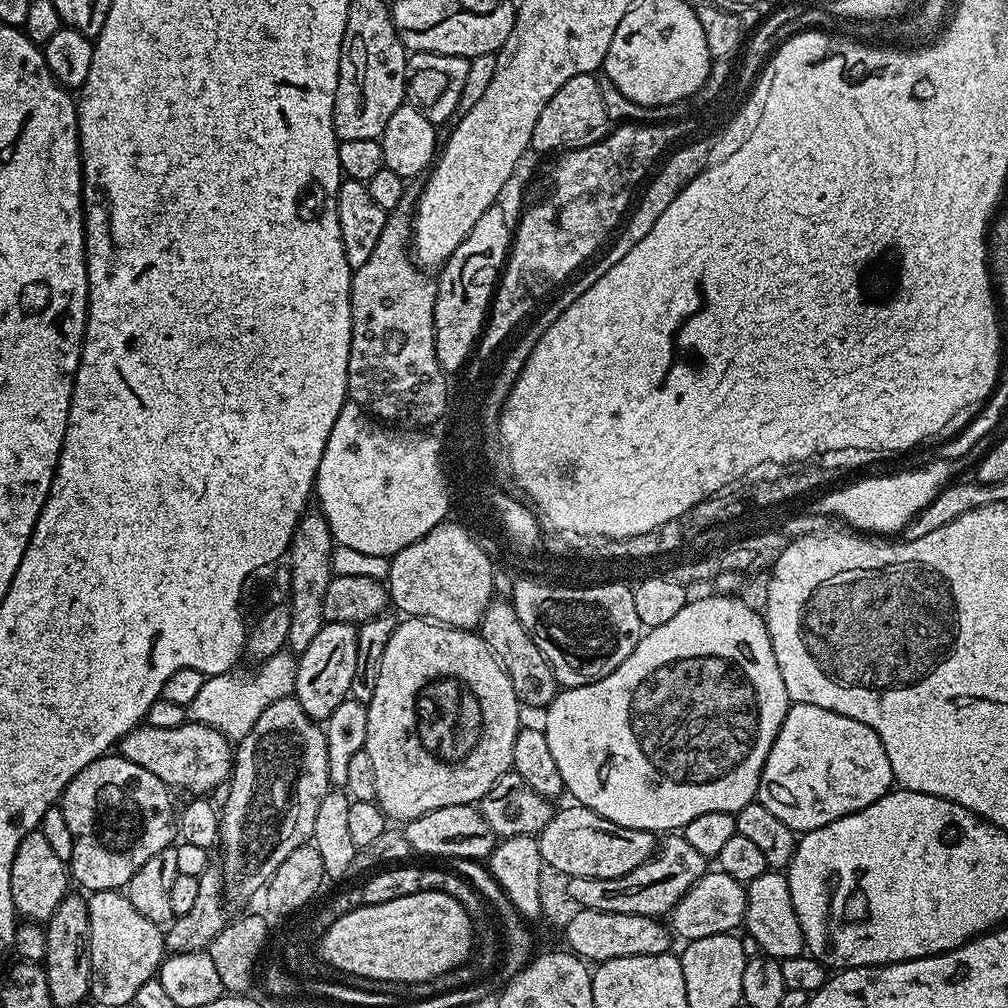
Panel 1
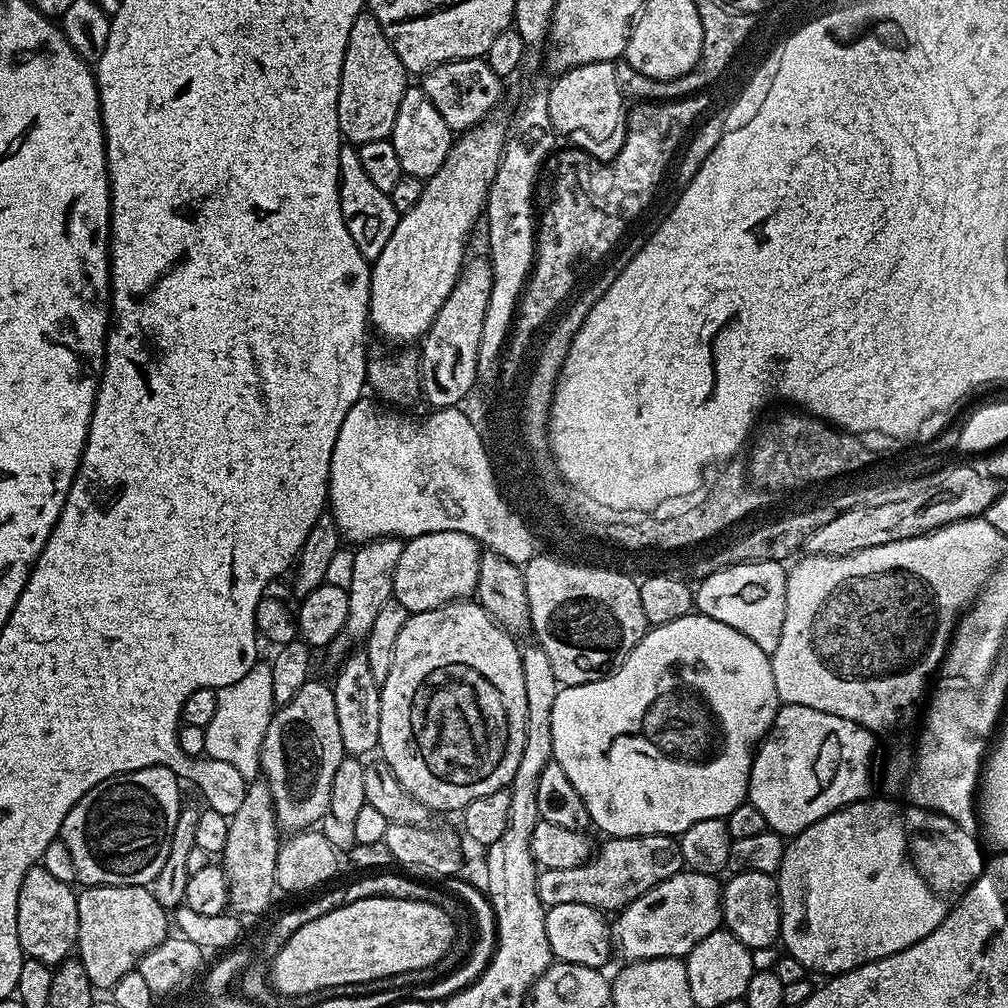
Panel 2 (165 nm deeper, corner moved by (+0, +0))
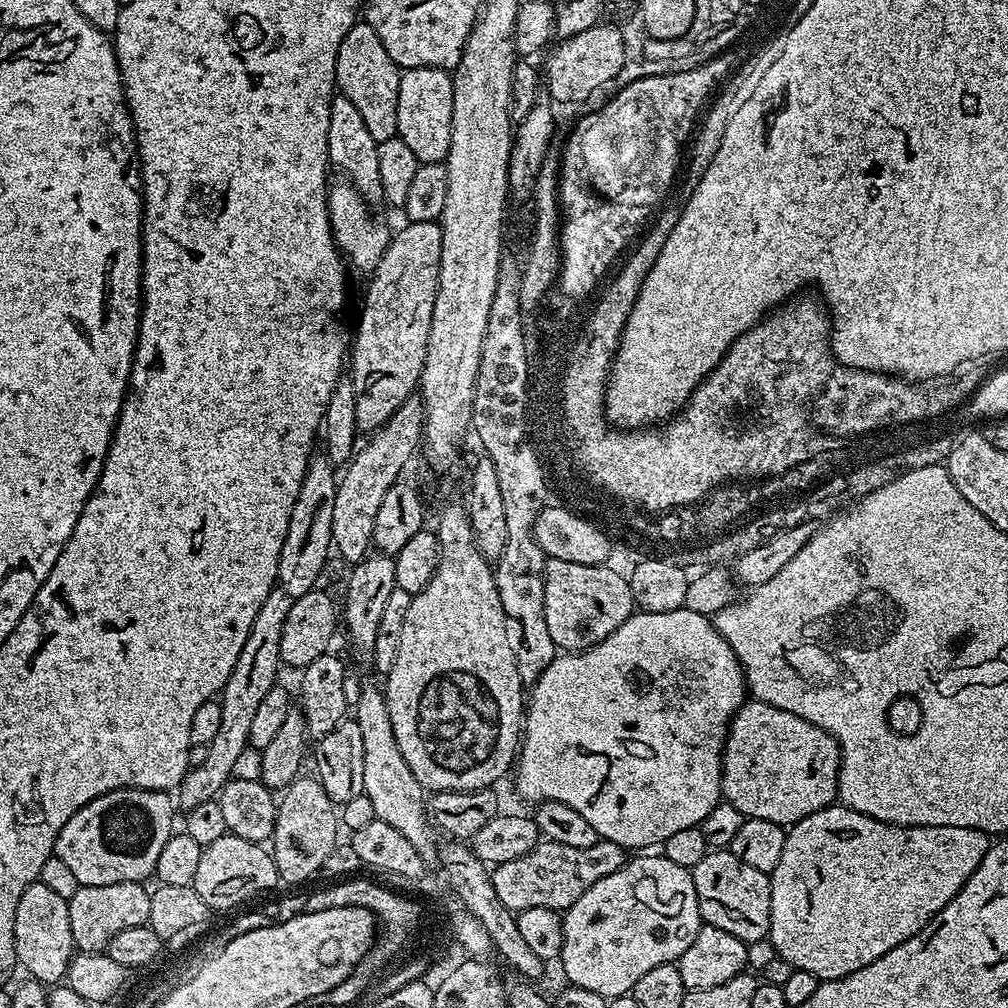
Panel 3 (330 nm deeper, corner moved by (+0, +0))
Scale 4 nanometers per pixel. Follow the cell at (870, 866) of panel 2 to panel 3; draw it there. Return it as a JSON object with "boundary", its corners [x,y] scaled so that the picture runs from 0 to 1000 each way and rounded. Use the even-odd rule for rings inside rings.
{"boundary":[[[832,796],[796,812],[781,822],[780,839],[776,839],[776,851],[772,851],[772,859],[764,866],[766,882],[764,883],[764,923],[761,932],[766,934],[771,948],[784,954],[791,964],[808,966],[811,973],[830,972],[839,966],[847,966],[847,962],[855,962],[855,958],[863,958],[875,946],[887,942],[895,935],[907,931],[911,923],[915,923],[924,913],[954,883],[954,879],[970,863],[974,851],[982,840],[981,826],[972,825],[968,821],[958,819],[895,819],[880,817],[871,812],[863,812],[859,808],[851,808],[851,804],[843,804]]]}

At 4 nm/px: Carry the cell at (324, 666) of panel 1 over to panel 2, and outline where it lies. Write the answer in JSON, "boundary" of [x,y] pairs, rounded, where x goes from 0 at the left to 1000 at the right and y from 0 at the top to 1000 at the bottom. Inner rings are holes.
{"boundary":[[[376,532],[373,536],[358,539],[350,547],[350,564],[345,582],[345,608],[343,617],[337,628],[325,640],[324,650],[340,653],[350,646],[351,641],[365,634],[367,621],[371,621],[371,613],[375,613],[375,605],[390,594],[391,565],[395,565],[395,554],[399,554],[402,537],[395,532]]]}

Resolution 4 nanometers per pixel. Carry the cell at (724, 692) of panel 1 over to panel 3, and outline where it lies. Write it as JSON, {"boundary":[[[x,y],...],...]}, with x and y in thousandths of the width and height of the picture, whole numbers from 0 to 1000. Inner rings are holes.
{"boundary":[[[681,602],[665,605],[661,609],[632,606],[597,638],[582,643],[578,648],[553,650],[552,655],[542,661],[538,673],[527,680],[518,715],[522,723],[524,758],[519,752],[511,755],[512,782],[516,786],[524,786],[528,796],[553,794],[573,804],[573,808],[577,808],[577,812],[581,812],[581,815],[589,819],[597,833],[613,835],[621,843],[643,843],[646,842],[643,841],[646,837],[658,838],[659,833],[665,831],[665,827],[673,827],[673,823],[693,819],[700,808],[704,808],[704,804],[708,804],[708,800],[715,797],[714,763],[718,757],[718,735],[722,733],[722,719],[738,697],[738,662],[735,661],[724,637],[720,637],[720,633],[716,633],[716,629],[708,625],[707,616],[703,612],[688,608]]]}

